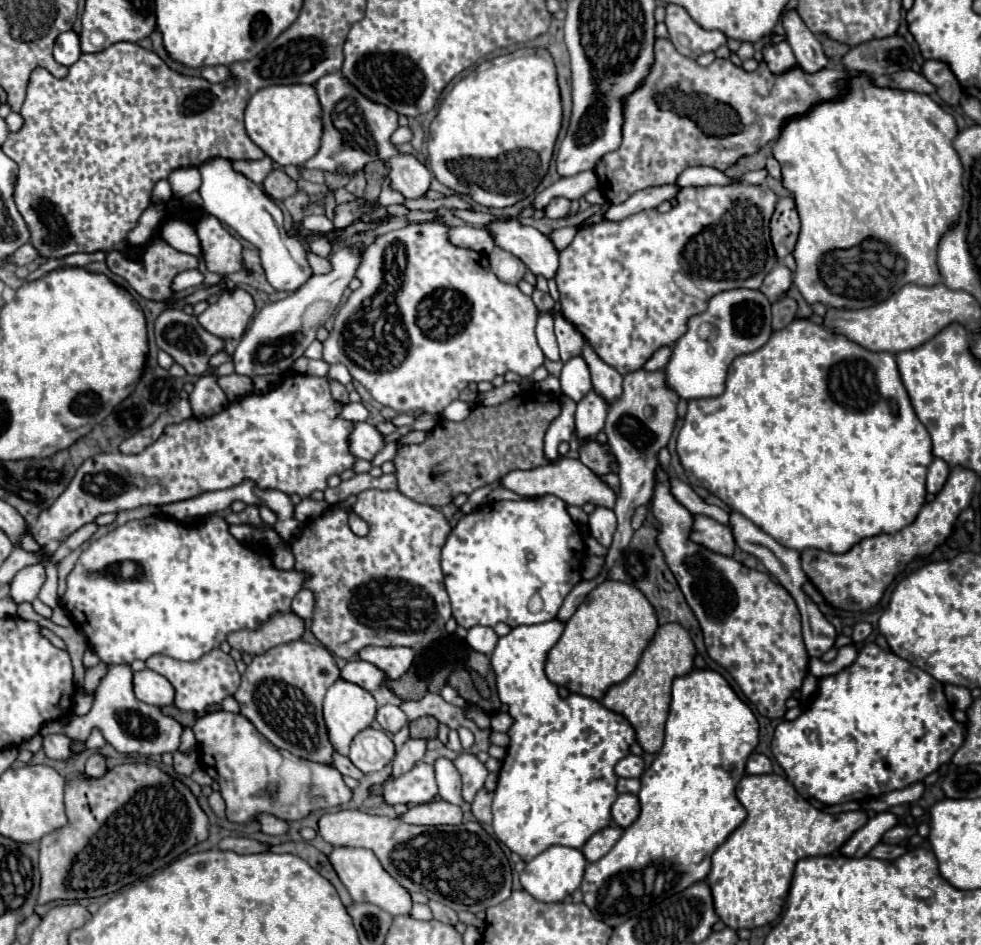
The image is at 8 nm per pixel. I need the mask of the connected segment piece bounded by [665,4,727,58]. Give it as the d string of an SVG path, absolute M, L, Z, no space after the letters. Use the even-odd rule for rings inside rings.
M669 4L665 18L673 46L683 54L697 58L705 52L715 52L719 46L727 44L727 36L719 30L701 28L683 6Z

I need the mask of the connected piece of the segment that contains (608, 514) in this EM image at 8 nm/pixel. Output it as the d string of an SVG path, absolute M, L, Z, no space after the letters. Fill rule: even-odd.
M595 508L595 512L589 516L589 528L591 536L605 548L611 546L613 542L613 532L617 528L617 518L613 510L609 508Z

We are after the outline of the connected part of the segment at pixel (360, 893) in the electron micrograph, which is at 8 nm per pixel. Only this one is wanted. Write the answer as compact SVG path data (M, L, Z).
M335 848L329 856L335 872L339 874L341 882L347 886L353 902L369 902L379 906L381 910L389 912L391 916L399 914L409 914L411 912L411 894L389 874L383 870L381 862L371 850L365 848Z

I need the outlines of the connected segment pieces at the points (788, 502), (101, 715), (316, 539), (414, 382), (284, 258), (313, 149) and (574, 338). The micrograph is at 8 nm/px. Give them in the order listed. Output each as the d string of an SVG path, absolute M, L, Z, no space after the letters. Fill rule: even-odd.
M793 320L789 326L773 332L769 342L759 350L735 358L729 368L727 388L721 396L705 398L705 400L689 400L685 424L677 436L677 454L689 478L689 484L707 488L711 494L721 498L729 508L741 512L757 528L767 532L781 546L799 552L805 548L819 548L837 554L851 550L863 538L877 534L893 534L909 526L909 522L915 520L921 506L925 504L925 494L927 494L925 474L927 474L927 464L931 464L933 460L931 436L913 412L907 390L899 378L895 356L889 352L879 352L879 354L869 352L863 346L847 340L845 336L833 334L809 320Z
M107 664L107 674L101 678L93 706L87 714L77 716L73 714L73 720L67 724L61 722L48 722L40 730L40 735L45 737L50 733L65 734L71 740L85 742L93 728L101 730L103 738L123 754L165 754L175 752L179 746L179 736L183 732L183 726L169 716L163 716L157 706L149 706L135 698L133 694L133 670L129 664Z
M365 490L357 496L357 502L353 504L353 512L363 518L367 524L369 524L369 534L367 536L355 536L349 528L349 522L347 522L347 512L345 510L333 510L333 512L327 512L323 516L319 516L317 520L309 522L307 526L303 526L301 530L301 536L291 544L291 550L295 554L295 570L303 570L309 574L309 580L305 582L305 586L309 590L315 592L315 614L313 614L313 624L311 624L311 630L315 634L315 638L329 650L333 652L335 656L339 658L353 658L361 648L365 646L371 646L371 644L377 644L377 646L409 646L413 650L421 650L425 648L427 644L431 644L433 640L437 640L441 634L443 634L443 628L445 628L445 622L451 618L451 604L449 604L449 596L447 596L447 590L445 590L445 584L443 584L443 572L441 572L441 548L451 532L451 526L449 522L445 520L445 516L427 506L427 504L419 504L419 502L413 502L411 498L405 498L399 490Z
M413 224L375 238L363 252L357 278L361 280L361 288L357 288L337 312L335 326L323 342L323 360L329 364L345 364L351 376L361 382L379 404L399 414L415 410L441 414L445 406L459 398L469 382L493 380L509 370L529 378L545 360L535 338L537 308L533 300L517 286L501 282L493 274L485 254L481 258L475 250L453 246L447 238L447 226L443 224ZM399 316L407 340L399 340Z
M211 158L209 162L203 162L199 166L199 172L203 178L203 184L199 188L203 208L211 216L231 226L241 238L257 246L265 276L275 290L287 292L287 288L299 288L311 276L311 266L305 258L303 242L295 236L289 236L283 228L283 214L279 206L271 200L271 196L267 196L261 186L253 184L249 178L235 172L231 160Z
M305 84L261 88L251 96L245 108L245 128L249 138L279 166L303 166L317 154L323 134L321 104L315 88Z
M551 310L551 314L553 314L553 324L555 324L555 336L561 350L561 362L567 362L569 358L575 358L581 354L583 336L571 324L567 324L565 318L559 316L555 310Z

